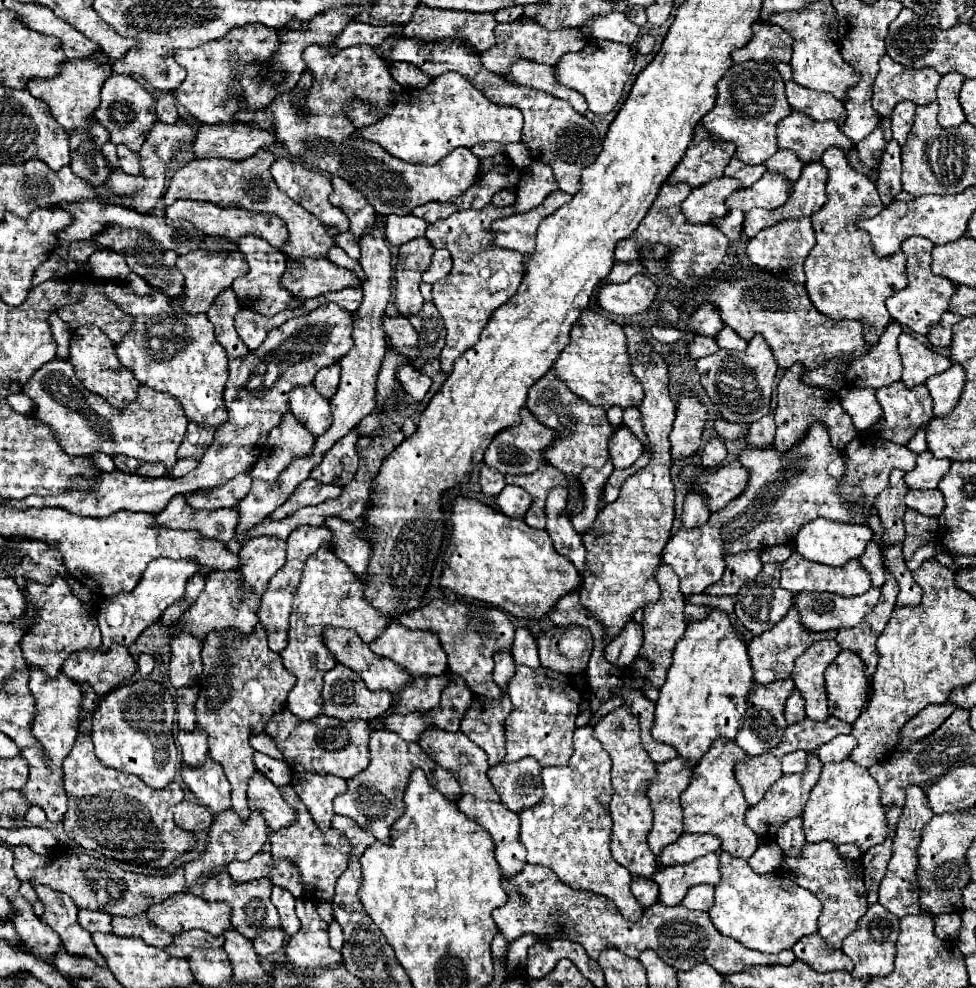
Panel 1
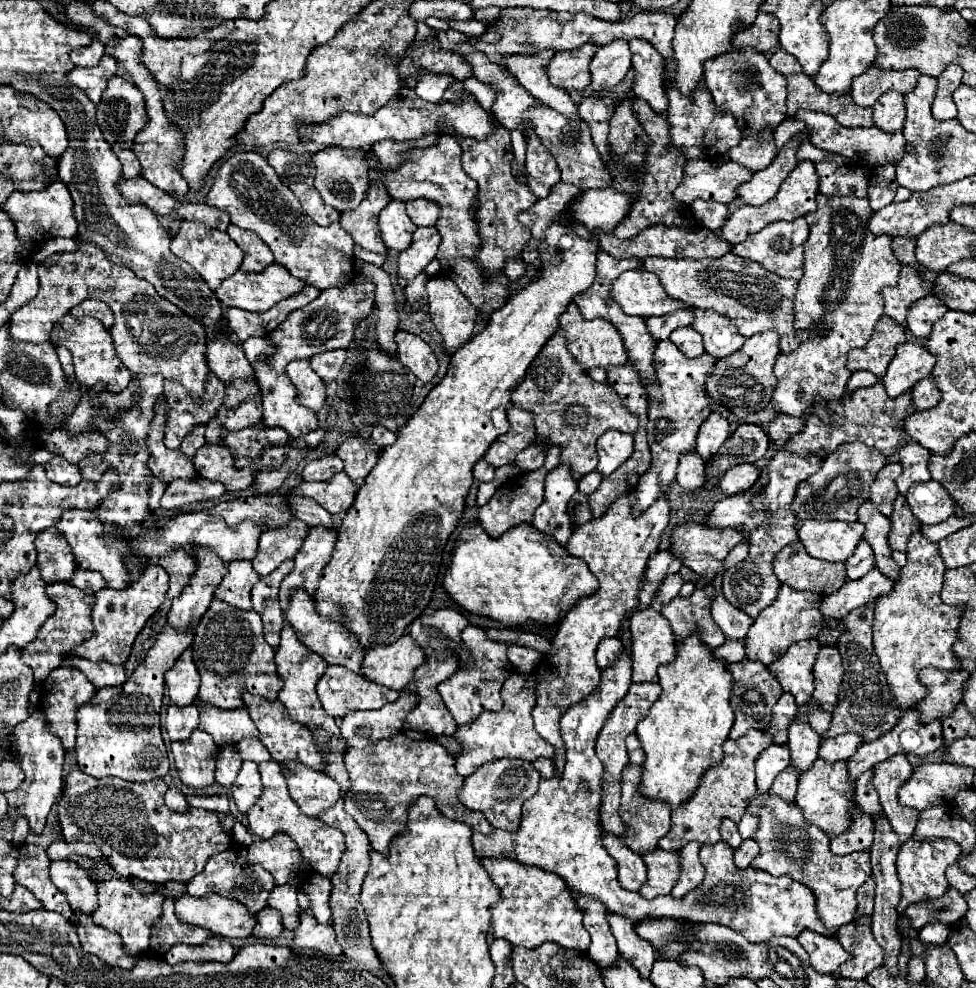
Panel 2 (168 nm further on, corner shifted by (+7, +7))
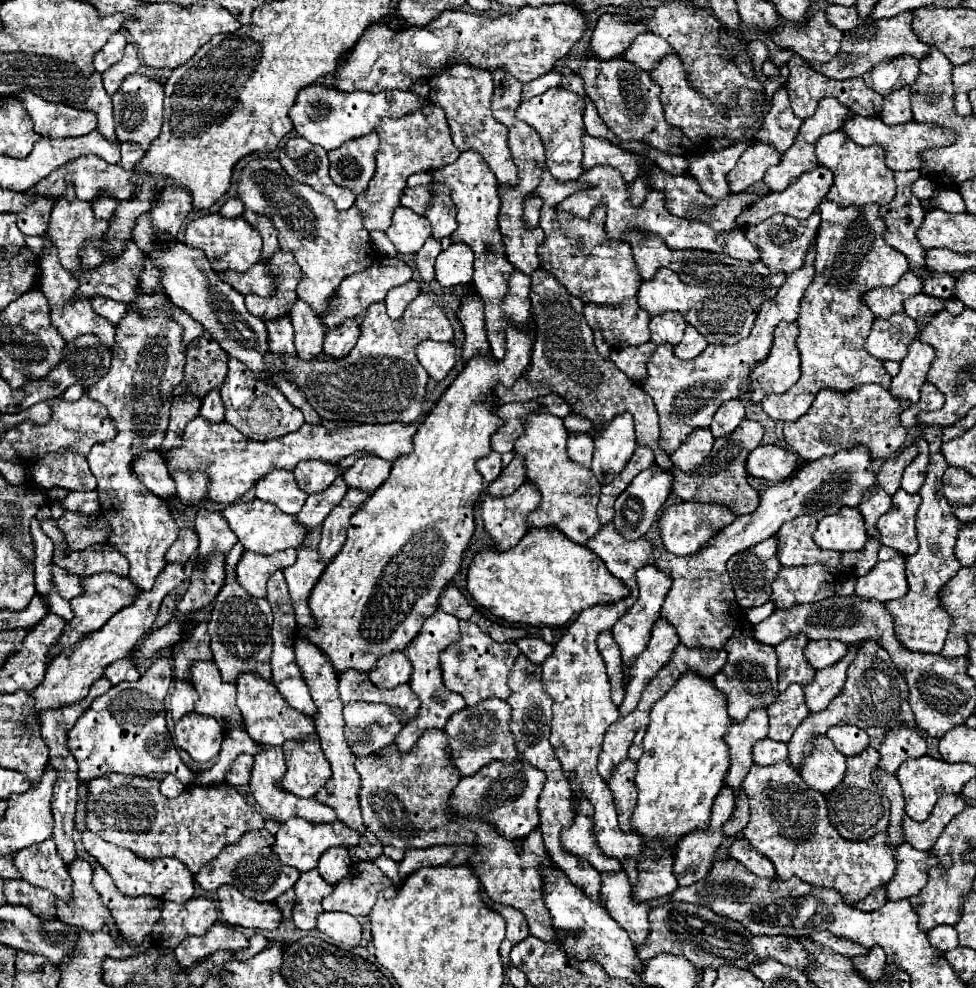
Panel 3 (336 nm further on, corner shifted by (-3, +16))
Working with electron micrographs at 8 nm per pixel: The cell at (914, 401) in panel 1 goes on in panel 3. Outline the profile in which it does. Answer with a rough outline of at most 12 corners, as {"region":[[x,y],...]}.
{"region":[[878,384],[820,390],[784,422],[806,462],[854,444],[888,458],[904,404]]}

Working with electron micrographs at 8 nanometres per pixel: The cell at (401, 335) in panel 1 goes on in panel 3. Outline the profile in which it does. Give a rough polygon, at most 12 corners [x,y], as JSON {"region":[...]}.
{"region":[[422,340],[418,362],[442,380],[456,362],[452,342]]}

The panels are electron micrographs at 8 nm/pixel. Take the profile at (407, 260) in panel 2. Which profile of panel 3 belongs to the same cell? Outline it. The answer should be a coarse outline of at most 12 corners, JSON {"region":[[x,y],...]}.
{"region":[[432,186],[426,218],[432,238],[442,240],[456,230],[450,190]]}

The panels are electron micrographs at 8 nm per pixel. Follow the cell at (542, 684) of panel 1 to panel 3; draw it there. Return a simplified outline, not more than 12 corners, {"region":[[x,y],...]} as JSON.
{"region":[[482,700],[450,718],[452,762],[462,776],[512,762],[512,708]]}

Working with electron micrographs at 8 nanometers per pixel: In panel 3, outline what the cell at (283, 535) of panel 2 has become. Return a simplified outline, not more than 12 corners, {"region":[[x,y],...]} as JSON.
{"region":[[342,476],[322,492],[312,492],[296,514],[310,532],[342,500]]}

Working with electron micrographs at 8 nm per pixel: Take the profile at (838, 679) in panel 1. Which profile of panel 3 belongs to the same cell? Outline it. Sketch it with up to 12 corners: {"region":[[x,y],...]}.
{"region":[[810,640],[806,658],[816,670],[846,656],[848,644]]}

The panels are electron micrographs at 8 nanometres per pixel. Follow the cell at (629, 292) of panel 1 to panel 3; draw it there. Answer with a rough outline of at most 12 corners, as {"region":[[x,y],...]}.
{"region":[[660,268],[638,290],[650,316],[678,310],[708,344],[738,344],[756,314],[734,290]]}

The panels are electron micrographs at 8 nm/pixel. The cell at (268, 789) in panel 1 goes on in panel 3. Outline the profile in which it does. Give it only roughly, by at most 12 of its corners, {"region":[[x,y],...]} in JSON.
{"region":[[238,756],[226,774],[232,786],[250,782],[252,756]]}

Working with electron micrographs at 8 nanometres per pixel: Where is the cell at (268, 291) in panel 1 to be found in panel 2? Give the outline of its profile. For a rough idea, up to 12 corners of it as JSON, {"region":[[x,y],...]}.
{"region":[[230,225],[228,235],[244,251],[244,273],[260,273],[274,261],[256,233]]}

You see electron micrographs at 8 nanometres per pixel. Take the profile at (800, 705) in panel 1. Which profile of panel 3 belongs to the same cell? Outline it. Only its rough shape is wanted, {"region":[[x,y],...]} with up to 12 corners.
{"region":[[802,686],[768,706],[768,738],[788,742],[808,716]]}

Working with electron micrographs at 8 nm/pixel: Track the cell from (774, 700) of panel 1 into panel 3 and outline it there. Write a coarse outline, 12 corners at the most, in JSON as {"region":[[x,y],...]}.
{"region":[[738,622],[714,676],[740,722],[778,698],[776,650]]}

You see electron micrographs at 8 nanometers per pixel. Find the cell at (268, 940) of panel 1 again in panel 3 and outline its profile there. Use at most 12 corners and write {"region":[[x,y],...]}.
{"region":[[293,887],[280,895],[274,904],[282,910],[284,920],[292,918],[296,902]]}

